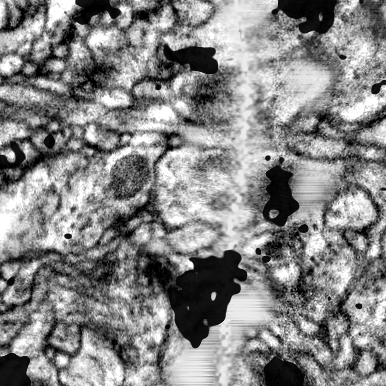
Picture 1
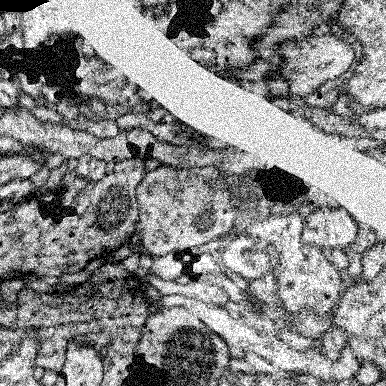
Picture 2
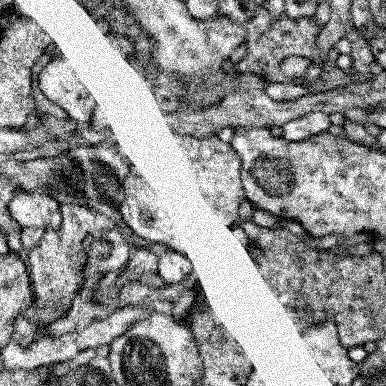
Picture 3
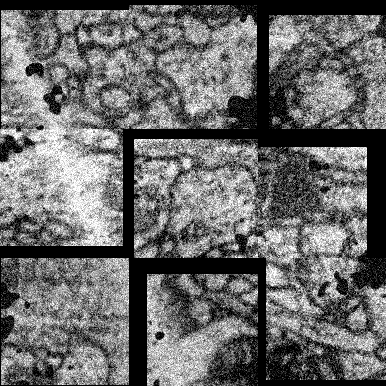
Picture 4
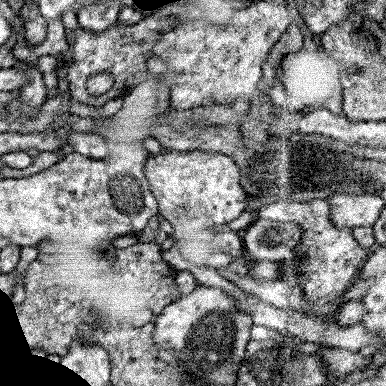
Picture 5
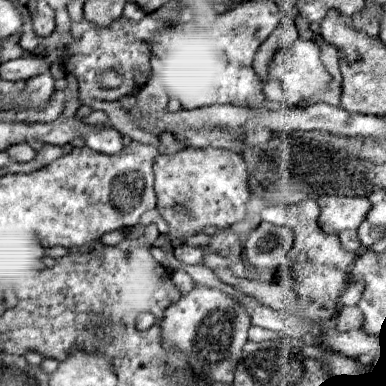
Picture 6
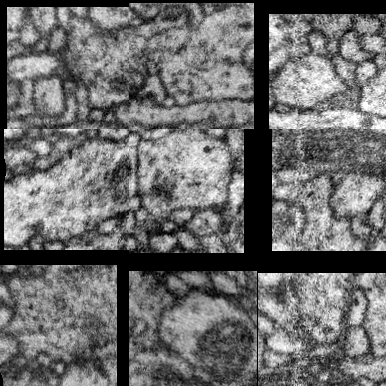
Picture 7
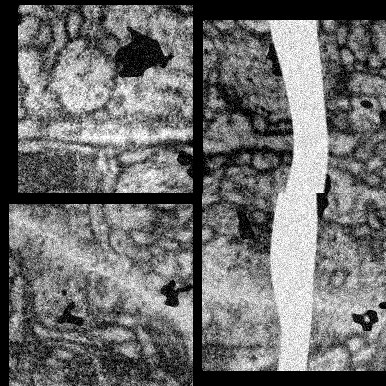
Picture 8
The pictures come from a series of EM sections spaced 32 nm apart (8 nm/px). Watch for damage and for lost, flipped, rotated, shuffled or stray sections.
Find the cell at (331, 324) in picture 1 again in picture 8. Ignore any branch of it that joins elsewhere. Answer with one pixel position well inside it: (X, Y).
(16, 329)

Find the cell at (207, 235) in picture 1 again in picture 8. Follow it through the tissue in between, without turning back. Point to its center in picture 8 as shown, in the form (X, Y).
(167, 267)

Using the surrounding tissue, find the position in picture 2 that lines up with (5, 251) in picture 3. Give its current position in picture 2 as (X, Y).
(365, 276)

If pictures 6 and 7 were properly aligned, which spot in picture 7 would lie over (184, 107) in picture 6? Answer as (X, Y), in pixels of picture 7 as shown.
(178, 103)

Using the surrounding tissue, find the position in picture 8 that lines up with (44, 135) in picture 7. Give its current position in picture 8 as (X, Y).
(374, 153)

